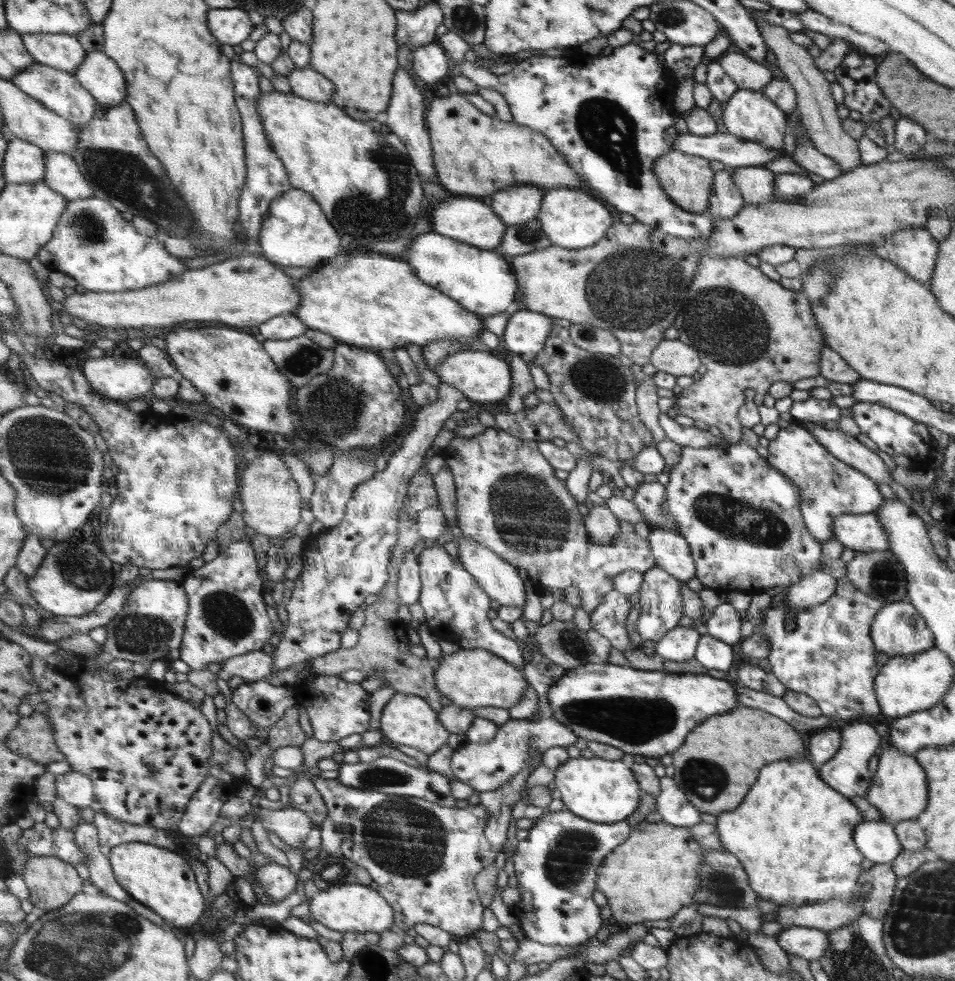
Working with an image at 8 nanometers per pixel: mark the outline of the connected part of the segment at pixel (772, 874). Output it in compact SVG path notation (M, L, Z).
M808 757L802 760L779 760L764 766L764 774L760 774L760 782L756 782L756 786L752 786L752 794L748 794L748 802L744 802L744 806L740 806L738 810L731 810L727 813L718 813L717 822L715 824L718 830L718 836L722 846L730 854L738 857L741 865L746 871L750 888L756 892L762 900L770 900L777 905L788 905L791 907L799 907L802 905L809 905L813 902L831 901L832 899L840 899L847 903L857 902L856 892L858 892L858 876L862 874L862 860L865 855L858 849L856 845L854 834L856 828L864 822L863 813L855 803L852 803L848 797L836 792L830 788L820 777L817 771L818 765L810 761Z

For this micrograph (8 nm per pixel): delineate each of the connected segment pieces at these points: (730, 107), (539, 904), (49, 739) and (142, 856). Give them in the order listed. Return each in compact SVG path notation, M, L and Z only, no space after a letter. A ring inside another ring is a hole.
M738 89L728 100L723 109L723 120L730 134L769 146L775 150L783 150L784 132L786 132L786 114L778 110L778 104L768 99L766 95L754 90Z
M544 810L542 817L537 818L528 830L528 837L518 843L513 856L521 896L516 914L518 925L528 940L544 945L582 946L595 938L602 928L601 908L592 900L592 892L596 892L597 870L604 857L628 838L631 827L626 819L613 823L594 822L568 810Z
M34 713L20 724L7 738L7 745L12 750L45 765L66 761L67 754L59 747L58 730L48 714Z
M129 842L111 849L109 858L120 884L133 898L161 915L164 920L191 928L206 910L210 910L200 890L196 872L181 851L145 842Z

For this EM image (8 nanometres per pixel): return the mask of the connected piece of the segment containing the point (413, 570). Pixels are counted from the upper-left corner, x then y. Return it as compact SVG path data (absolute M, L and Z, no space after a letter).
M412 551L406 553L398 568L397 593L401 603L406 606L416 604L421 593L419 562L416 562L416 558Z

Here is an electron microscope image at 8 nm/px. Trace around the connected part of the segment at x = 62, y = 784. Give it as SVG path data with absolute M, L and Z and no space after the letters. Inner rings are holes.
M71 770L61 774L57 780L57 789L59 796L79 808L92 806L96 801L95 782L91 775L82 772Z

